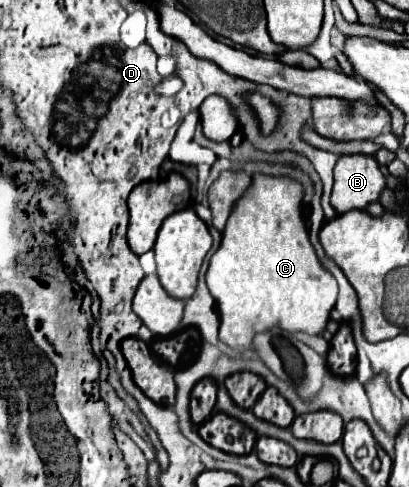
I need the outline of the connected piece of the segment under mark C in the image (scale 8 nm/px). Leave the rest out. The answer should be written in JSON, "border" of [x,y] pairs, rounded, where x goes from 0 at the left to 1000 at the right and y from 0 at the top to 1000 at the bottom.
{"border":[[[619,357],[609,394],[589,402],[589,411],[570,423],[570,435],[545,472],[540,505],[516,526],[501,563],[511,600],[521,604],[535,632],[535,694],[570,715],[614,715],[619,690],[667,669],[707,682],[741,678],[751,686],[780,686],[800,669],[804,641],[824,616],[824,575],[809,567],[804,554],[790,550],[756,493],[741,444],[741,402],[741,378],[707,361]]]}

